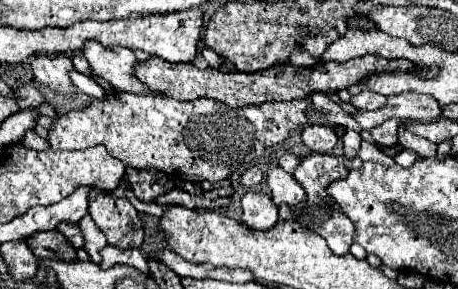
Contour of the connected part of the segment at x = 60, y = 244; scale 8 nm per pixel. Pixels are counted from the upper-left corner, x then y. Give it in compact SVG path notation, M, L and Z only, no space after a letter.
M49 230L49 232L37 232L35 236L27 238L29 248L33 250L35 258L39 260L63 260L63 262L75 262L77 252L67 244L65 236L59 230Z

